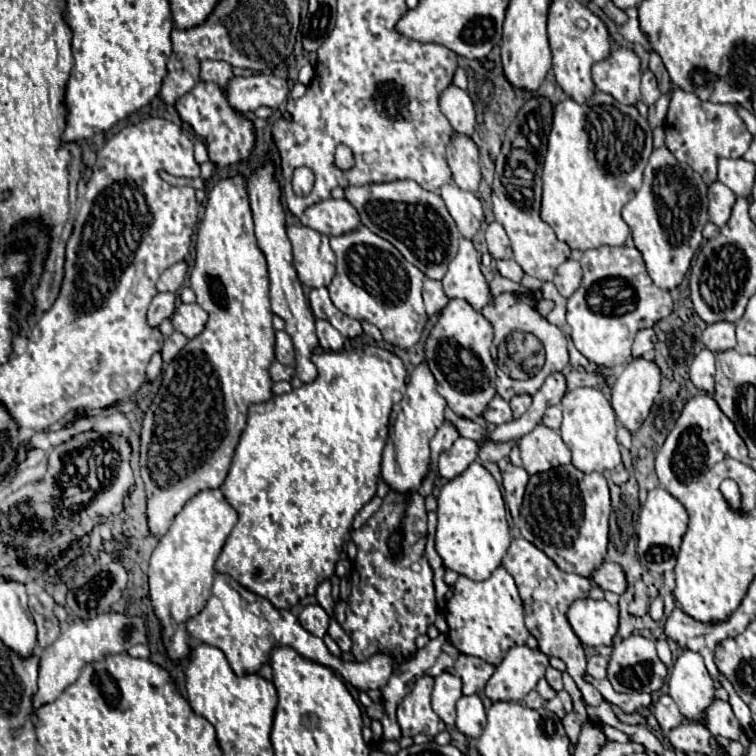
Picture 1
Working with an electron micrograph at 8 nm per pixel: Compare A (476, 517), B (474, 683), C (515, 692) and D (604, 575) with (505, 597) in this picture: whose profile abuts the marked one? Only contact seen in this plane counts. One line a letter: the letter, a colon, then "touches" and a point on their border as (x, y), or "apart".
A: touches (480, 580)
B: touches (478, 658)
C: touches (508, 650)
D: apart

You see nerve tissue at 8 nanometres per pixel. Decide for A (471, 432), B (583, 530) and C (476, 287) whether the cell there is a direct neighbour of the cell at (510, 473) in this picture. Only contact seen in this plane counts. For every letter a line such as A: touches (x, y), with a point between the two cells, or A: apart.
A: apart
B: touches (523, 497)
C: apart

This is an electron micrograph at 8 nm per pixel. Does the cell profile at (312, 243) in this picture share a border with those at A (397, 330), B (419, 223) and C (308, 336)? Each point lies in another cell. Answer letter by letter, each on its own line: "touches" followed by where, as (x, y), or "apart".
A: touches (335, 261)
B: apart
C: touches (292, 260)

